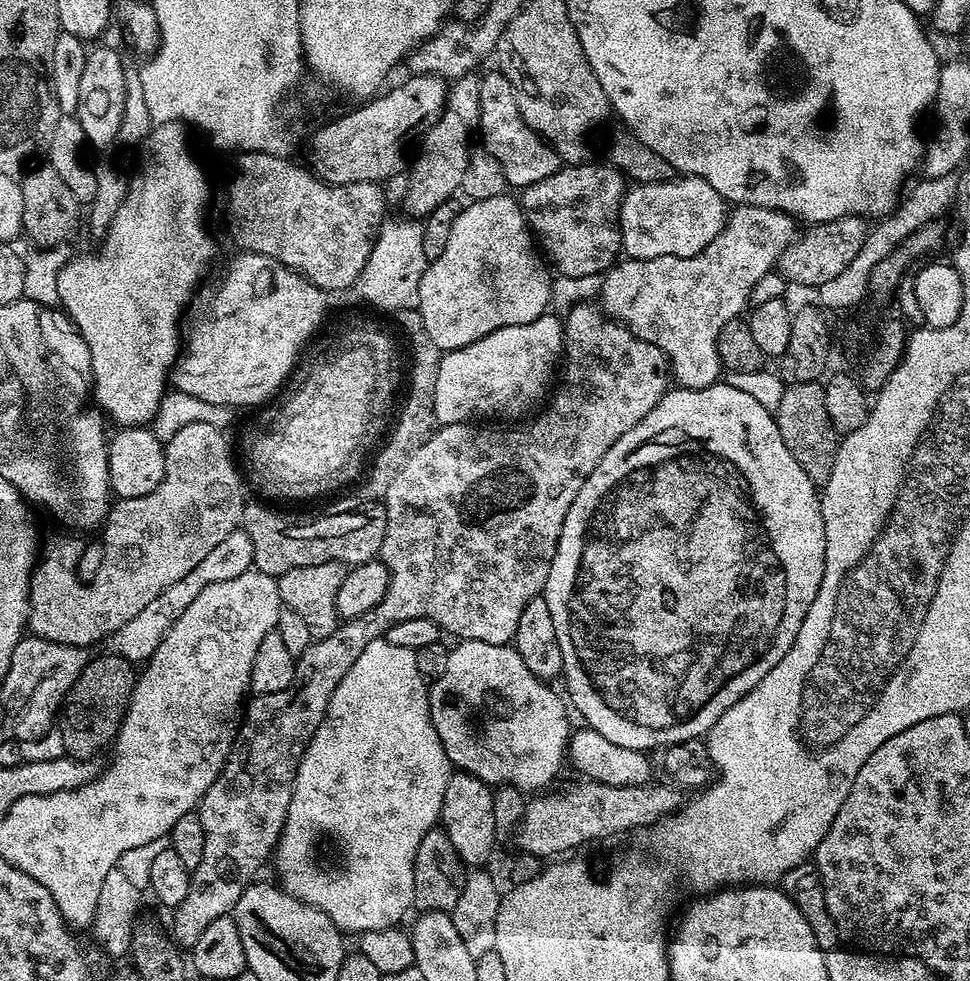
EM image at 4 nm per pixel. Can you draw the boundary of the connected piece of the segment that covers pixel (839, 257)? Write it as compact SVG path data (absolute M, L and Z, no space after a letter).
M843 216L831 220L829 224L814 224L807 229L809 232L797 235L796 239L782 250L776 260L776 268L789 285L801 284L804 288L815 289L817 286L830 282L830 278L838 278L846 266L854 260L854 254L862 248L870 231L870 224L862 216Z

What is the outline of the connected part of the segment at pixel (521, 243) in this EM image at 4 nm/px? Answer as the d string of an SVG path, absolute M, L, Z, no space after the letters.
M515 195L465 203L454 218L446 250L422 274L418 310L426 322L426 334L434 338L441 353L446 353L470 346L499 328L534 322L549 311L552 280L548 272L549 265L538 251Z

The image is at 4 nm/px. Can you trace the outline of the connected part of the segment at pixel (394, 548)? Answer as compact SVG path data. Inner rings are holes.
M595 303L592 304L576 304L569 310L568 317L566 315L563 317L564 354L562 375L559 377L558 387L555 389L556 397L554 397L554 392L551 397L552 405L533 422L532 428L516 428L520 426L475 428L477 425L472 422L445 424L437 427L429 440L422 446L418 446L418 450L412 455L410 462L406 462L406 466L402 466L402 470L398 470L394 482L390 482L390 490L386 490L383 499L386 510L386 534L382 538L379 559L383 560L385 566L388 567L388 589L382 602L378 606L374 606L374 610L366 610L366 614L362 614L358 618L343 621L334 634L321 640L313 640L312 645L297 659L296 677L286 690L278 690L278 694L253 695L247 701L240 730L236 734L236 742L232 745L232 752L224 764L224 769L214 782L214 786L210 786L210 790L206 790L206 794L198 805L202 830L206 834L206 847L202 850L202 862L198 862L198 866L191 869L192 881L190 890L186 893L186 899L171 913L170 936L181 949L191 950L194 942L198 942L198 938L206 931L206 926L210 926L210 922L215 922L217 918L231 913L232 909L236 907L240 895L245 892L249 884L257 879L256 871L263 866L264 859L267 856L269 859L273 855L276 843L280 840L280 832L286 822L298 766L306 754L306 746L310 746L310 738L314 738L314 730L318 730L318 726L326 714L326 706L330 706L330 698L334 694L338 682L342 682L342 678L346 678L346 670L350 670L350 666L354 666L354 661L361 656L362 650L366 650L366 646L370 646L370 642L387 637L390 626L398 626L398 622L410 622L410 618L430 618L430 622L434 622L440 627L441 633L448 635L449 632L450 635L456 636L455 638L460 640L477 640L478 642L506 645L511 645L515 641L518 618L522 618L522 610L526 610L526 602L530 602L544 591L546 578L550 574L550 566L554 562L554 554L558 550L558 538L562 534L566 514L570 514L570 506L574 506L574 498L578 498L578 490L582 490L586 478L590 478L590 474L594 474L594 466L598 466L598 462L602 462L606 450L610 450L610 446L614 446L614 442L618 442L618 438L622 438L622 434L626 434L626 430L634 430L634 426L638 426L638 422L642 422L642 418L646 418L646 414L650 414L650 410L654 410L654 406L658 406L658 402L670 388L670 369L668 357L665 356L664 351L658 345L638 338L626 325L620 323L619 320L612 319L611 316L604 315Z

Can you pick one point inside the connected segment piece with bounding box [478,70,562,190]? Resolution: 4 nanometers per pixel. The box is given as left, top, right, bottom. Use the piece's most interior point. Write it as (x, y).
(526, 158)

